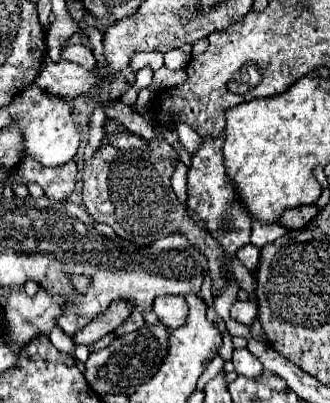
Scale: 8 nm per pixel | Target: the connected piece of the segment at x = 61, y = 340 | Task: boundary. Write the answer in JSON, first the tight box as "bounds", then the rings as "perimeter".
{"bounds":[49,326,75,354],"perimeter":[[[55,326],[55,330],[51,330],[49,338],[51,338],[51,342],[53,342],[53,344],[55,344],[55,346],[57,346],[59,350],[63,350],[63,352],[69,352],[69,354],[73,354],[75,346],[73,346],[71,338],[67,338],[67,334],[63,334],[63,330],[59,330],[59,326]]]}

